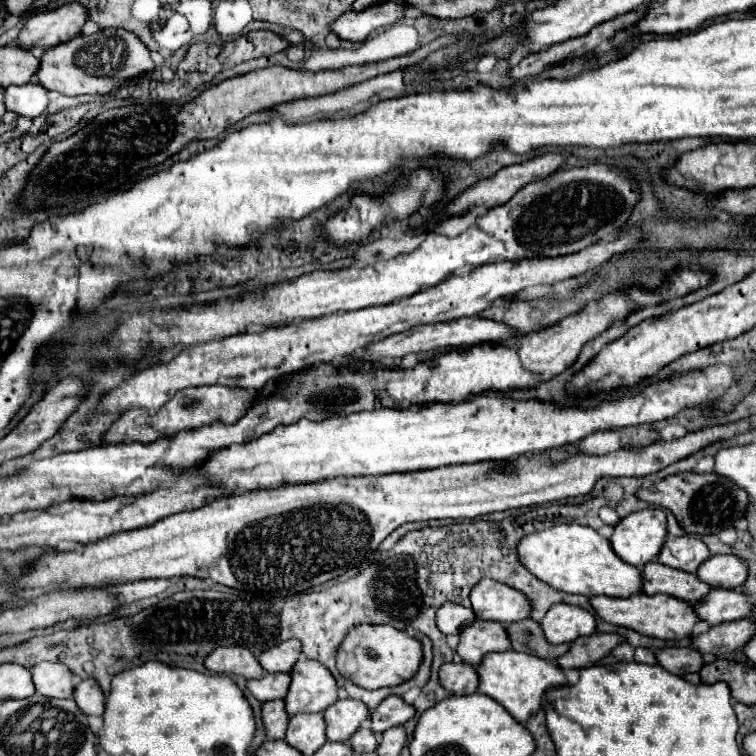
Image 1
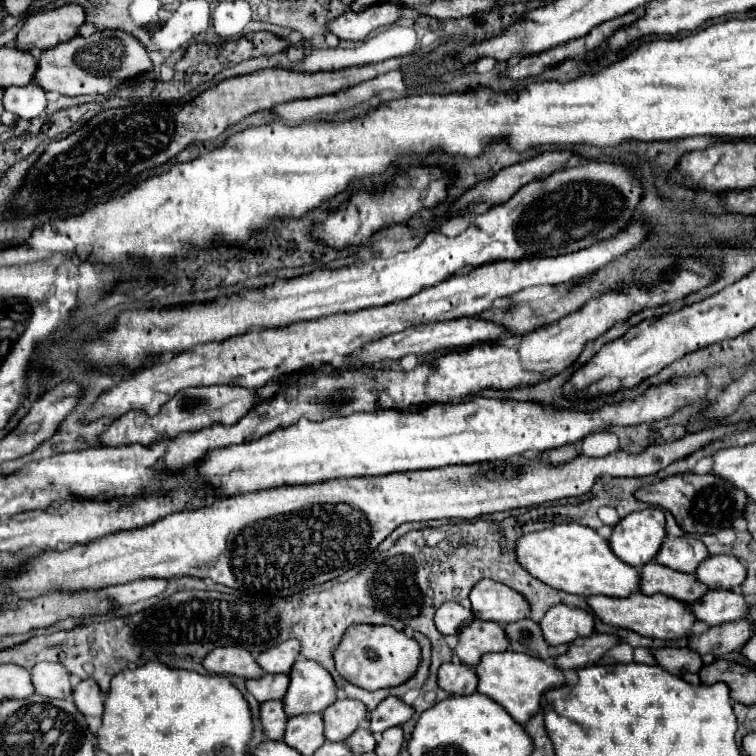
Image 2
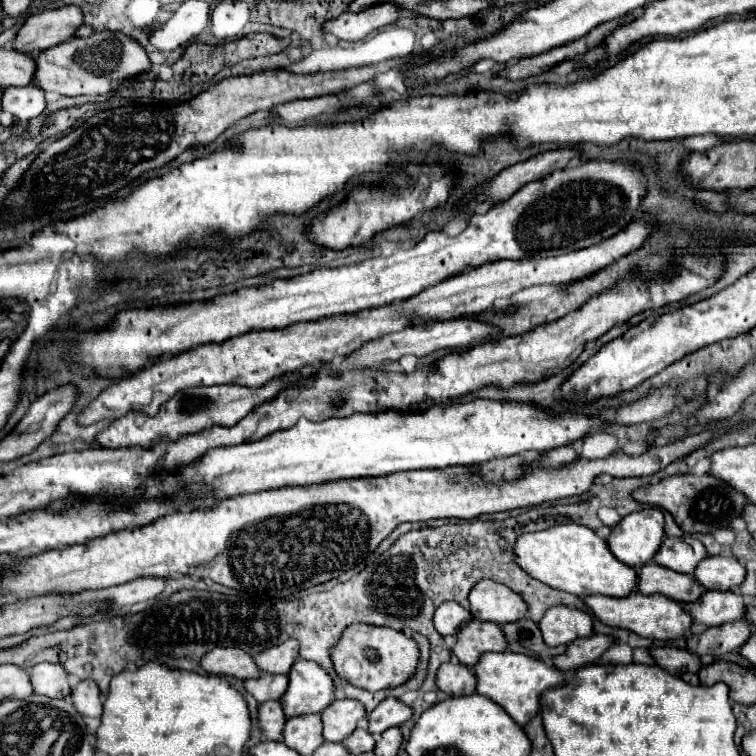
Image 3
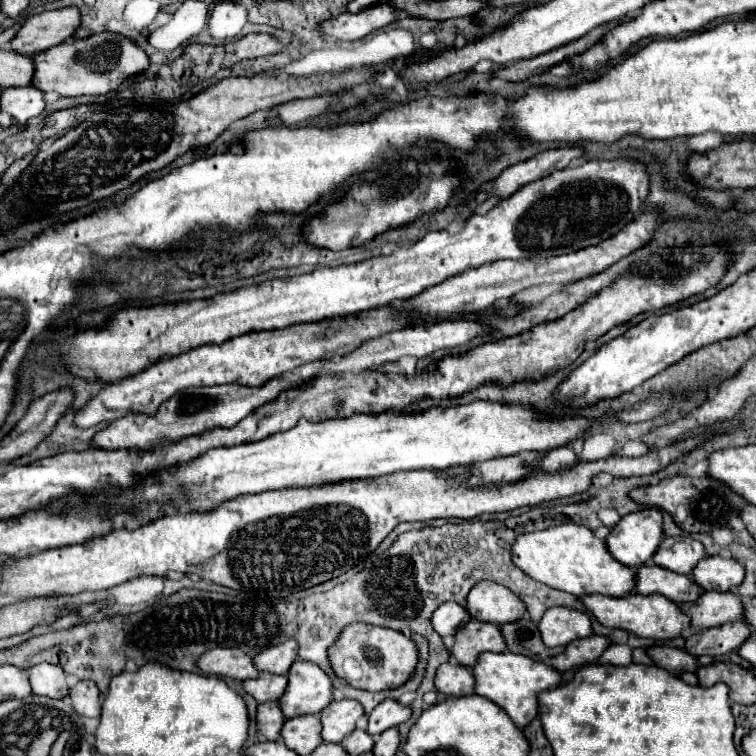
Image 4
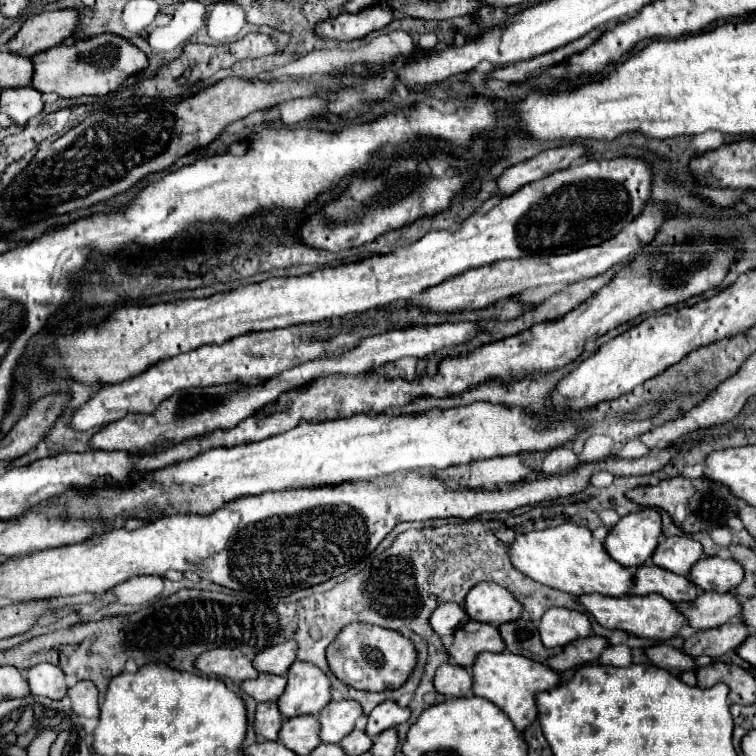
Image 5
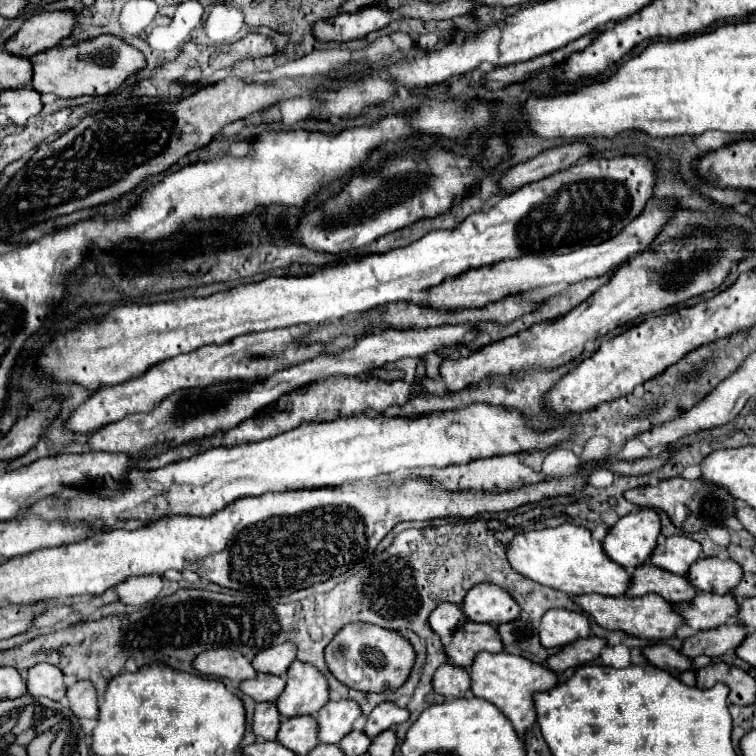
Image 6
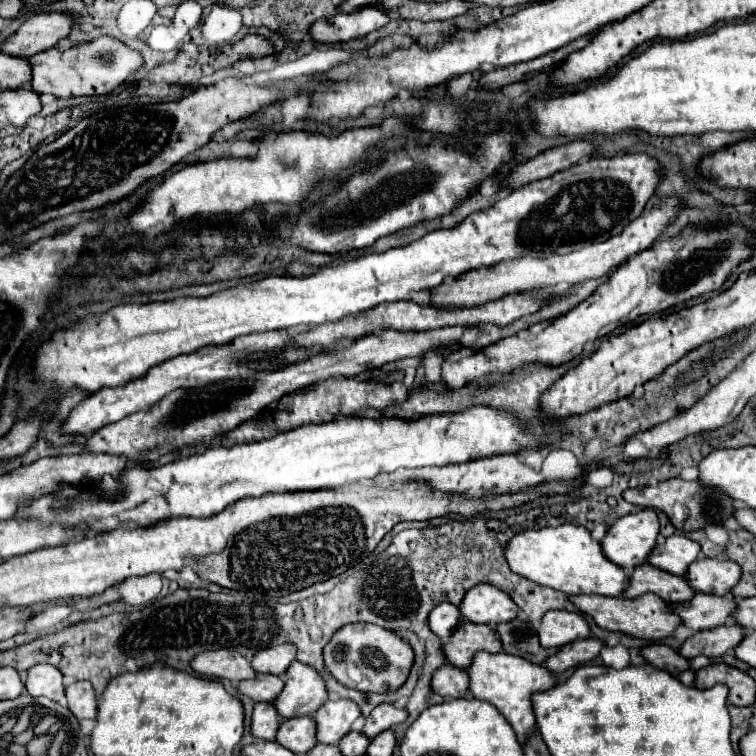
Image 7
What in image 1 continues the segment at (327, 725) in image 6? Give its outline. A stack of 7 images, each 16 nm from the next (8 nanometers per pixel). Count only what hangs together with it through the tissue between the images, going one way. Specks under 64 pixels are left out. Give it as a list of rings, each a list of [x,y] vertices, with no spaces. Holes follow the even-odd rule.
[[[350,698],[336,700],[336,704],[326,708],[324,712],[326,738],[330,742],[344,742],[348,740],[348,736],[352,736],[352,732],[356,732],[360,722],[368,718],[370,718],[370,710],[366,708],[364,702]]]

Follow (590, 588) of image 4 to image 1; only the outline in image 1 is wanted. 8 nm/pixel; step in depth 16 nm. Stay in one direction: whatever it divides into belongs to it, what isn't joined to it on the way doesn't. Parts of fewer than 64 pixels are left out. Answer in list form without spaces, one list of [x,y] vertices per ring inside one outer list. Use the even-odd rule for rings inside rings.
[[[572,522],[528,534],[518,544],[518,556],[520,564],[524,564],[528,572],[544,580],[548,586],[564,590],[568,594],[582,594],[588,598],[598,594],[628,598],[640,592],[640,570],[622,562],[614,554],[610,542],[588,526]]]

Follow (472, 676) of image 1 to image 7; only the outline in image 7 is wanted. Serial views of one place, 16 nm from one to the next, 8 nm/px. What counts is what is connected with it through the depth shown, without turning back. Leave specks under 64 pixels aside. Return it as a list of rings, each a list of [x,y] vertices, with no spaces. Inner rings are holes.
[[[444,664],[440,666],[432,680],[430,680],[430,688],[434,694],[442,696],[442,698],[468,698],[468,674],[452,664]]]

